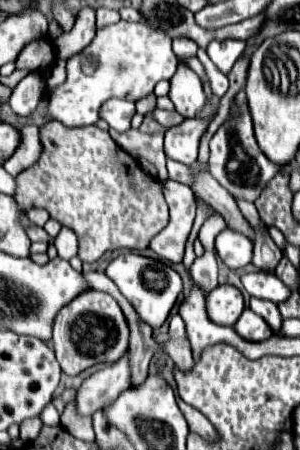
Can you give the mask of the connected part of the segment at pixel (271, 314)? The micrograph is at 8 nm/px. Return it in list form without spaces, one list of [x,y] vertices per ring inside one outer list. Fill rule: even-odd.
[[[251,298],[251,310],[253,310],[255,314],[259,314],[259,316],[269,324],[269,328],[273,330],[275,336],[281,334],[283,318],[281,318],[281,314],[279,314],[279,310],[277,310],[277,304],[273,304],[273,302],[263,302],[263,300],[259,300],[259,298]]]

